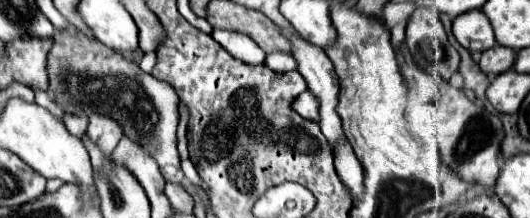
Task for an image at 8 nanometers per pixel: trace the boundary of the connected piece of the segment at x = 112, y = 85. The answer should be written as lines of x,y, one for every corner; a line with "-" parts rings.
57,32
49,58
49,86
49,96
63,108
63,112
79,116
99,112
115,118
123,126
125,136
141,144
155,158
167,182
181,182
183,172
179,166
175,138
179,98
167,82
145,74
137,64
125,60
119,52
83,38
79,32
75,38
67,38
67,34

